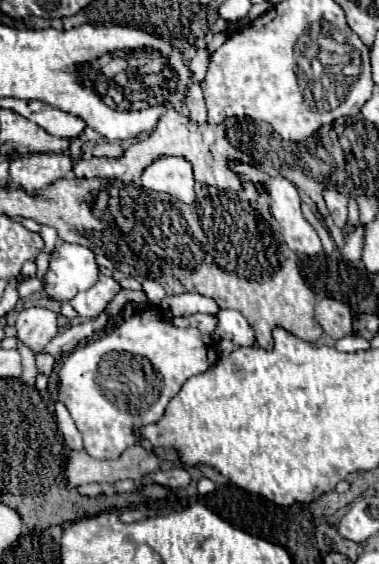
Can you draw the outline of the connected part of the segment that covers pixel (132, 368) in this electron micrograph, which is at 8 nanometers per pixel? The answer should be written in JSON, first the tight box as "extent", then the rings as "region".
{"extent":[58,310,210,460],"region":[[[142,310],[110,334],[90,340],[66,356],[58,372],[58,400],[68,408],[76,422],[84,438],[84,450],[94,458],[110,460],[118,458],[120,452],[136,442],[138,436],[134,434],[134,428],[160,420],[166,404],[182,388],[182,384],[190,376],[206,372],[210,364],[208,344],[198,328],[174,328],[164,322],[156,310]]]}

